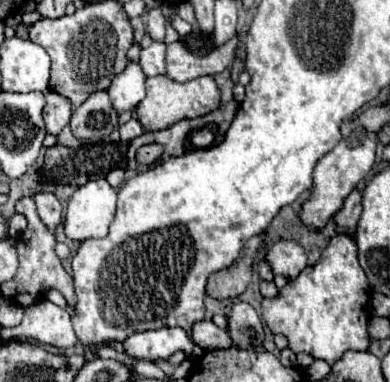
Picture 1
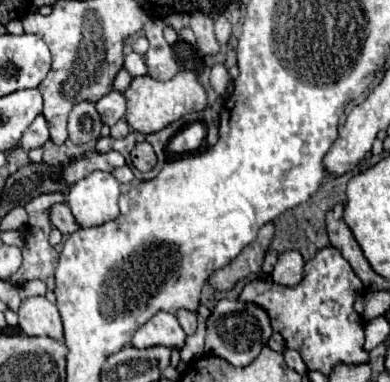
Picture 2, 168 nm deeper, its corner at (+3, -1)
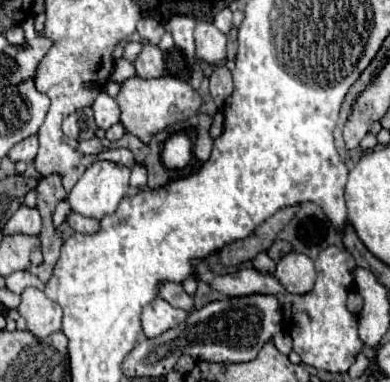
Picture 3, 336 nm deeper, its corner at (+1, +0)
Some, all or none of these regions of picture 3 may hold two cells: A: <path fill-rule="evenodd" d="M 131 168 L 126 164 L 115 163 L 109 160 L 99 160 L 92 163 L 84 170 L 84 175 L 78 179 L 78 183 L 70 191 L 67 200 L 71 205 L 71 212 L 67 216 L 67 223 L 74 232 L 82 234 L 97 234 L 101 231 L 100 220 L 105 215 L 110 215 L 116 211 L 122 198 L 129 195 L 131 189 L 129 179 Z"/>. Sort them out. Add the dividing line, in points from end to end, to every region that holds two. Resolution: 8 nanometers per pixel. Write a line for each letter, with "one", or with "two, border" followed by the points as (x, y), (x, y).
A: two, border (71, 212), (79, 212), (99, 220)

